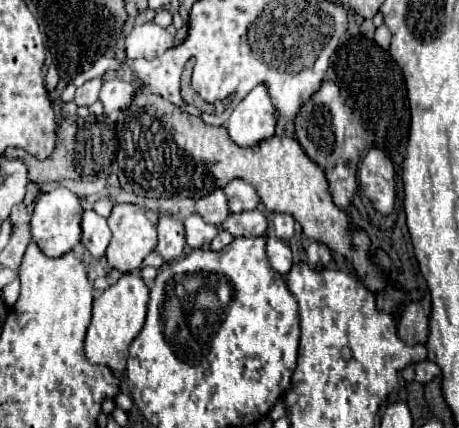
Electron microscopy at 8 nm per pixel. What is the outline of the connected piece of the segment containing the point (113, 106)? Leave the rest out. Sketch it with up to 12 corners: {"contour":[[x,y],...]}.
{"contour":[[108,78],[100,90],[106,112],[128,108],[136,88]]}

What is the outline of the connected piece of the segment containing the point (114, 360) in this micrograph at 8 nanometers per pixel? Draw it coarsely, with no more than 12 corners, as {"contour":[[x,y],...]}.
{"contour":[[138,274],[106,288],[92,308],[84,352],[126,370],[128,344],[146,320]]}

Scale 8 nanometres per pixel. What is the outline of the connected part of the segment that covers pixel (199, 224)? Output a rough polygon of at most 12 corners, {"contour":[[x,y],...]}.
{"contour":[[198,214],[184,220],[186,244],[206,248],[218,234],[214,224]]}

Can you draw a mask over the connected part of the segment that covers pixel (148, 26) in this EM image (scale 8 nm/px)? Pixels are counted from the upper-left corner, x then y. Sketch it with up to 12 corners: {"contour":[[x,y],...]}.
{"contour":[[156,22],[126,34],[126,56],[154,58],[172,46]]}

